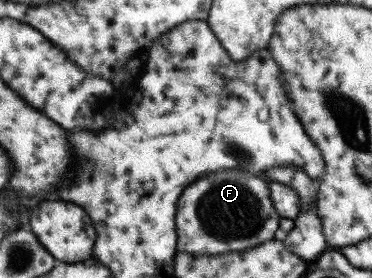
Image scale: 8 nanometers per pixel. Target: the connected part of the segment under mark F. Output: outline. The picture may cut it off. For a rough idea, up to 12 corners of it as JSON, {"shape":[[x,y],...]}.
{"shape":[[230,170],[178,203],[178,251],[211,257],[273,239],[264,176]]}

